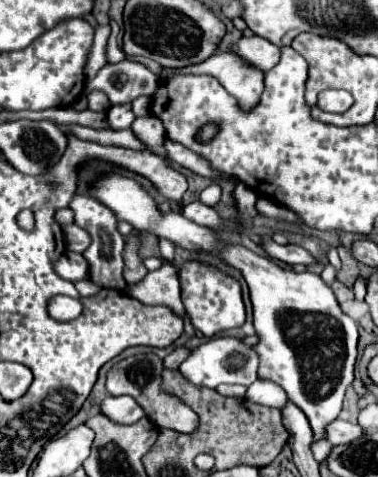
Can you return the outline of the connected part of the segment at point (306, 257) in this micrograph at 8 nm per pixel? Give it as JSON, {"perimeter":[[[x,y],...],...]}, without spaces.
{"perimeter":[[[263,237],[263,245],[261,245],[261,247],[263,247],[263,249],[267,251],[267,255],[271,255],[273,259],[285,261],[285,263],[289,263],[289,265],[297,265],[297,263],[301,263],[301,265],[311,265],[311,263],[317,261],[307,249],[303,249],[303,247],[299,247],[299,245],[277,245],[271,237]]]}

